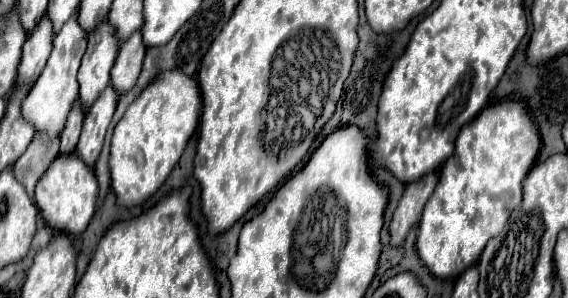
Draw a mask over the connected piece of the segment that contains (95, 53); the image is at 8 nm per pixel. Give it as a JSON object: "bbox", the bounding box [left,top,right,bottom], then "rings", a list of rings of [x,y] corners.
{"bbox":[78,21,120,111],"rings":[[[108,21],[88,33],[88,49],[78,71],[80,101],[84,111],[88,111],[96,97],[108,87],[110,69],[116,61],[118,47],[120,41],[114,37],[114,29],[110,29]]]}

